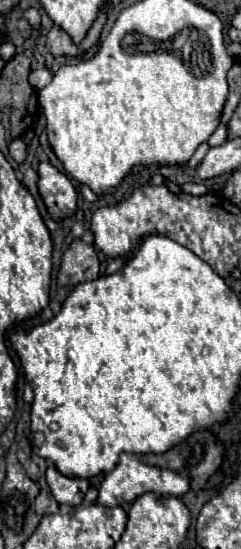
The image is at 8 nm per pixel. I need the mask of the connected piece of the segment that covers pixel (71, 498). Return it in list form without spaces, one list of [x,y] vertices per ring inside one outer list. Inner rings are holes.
[[[48,466],[46,470],[46,482],[50,486],[50,492],[58,504],[66,506],[78,506],[88,490],[88,482],[80,478],[68,478],[56,470],[56,466]]]

